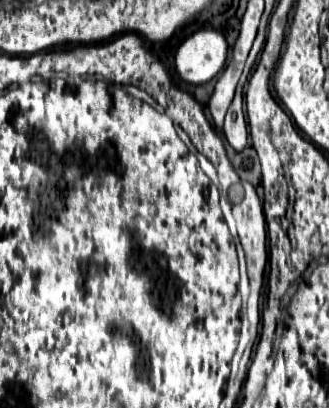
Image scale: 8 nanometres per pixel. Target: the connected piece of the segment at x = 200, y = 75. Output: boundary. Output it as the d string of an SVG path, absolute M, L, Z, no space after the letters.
M201 29L179 45L175 53L175 69L183 81L203 85L223 69L227 51L229 45L219 31Z

